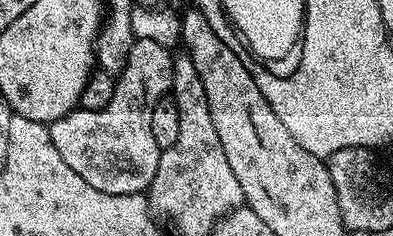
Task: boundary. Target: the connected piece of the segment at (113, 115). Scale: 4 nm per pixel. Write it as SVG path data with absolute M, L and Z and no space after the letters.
M150 38L133 39L132 48L126 58L126 66L119 76L115 77L114 98L102 110L86 110L77 107L67 112L62 118L53 120L47 125L50 142L54 142L54 150L62 154L62 160L70 170L74 170L94 190L102 190L102 194L114 194L121 198L131 198L147 193L150 182L154 182L154 174L158 174L158 162L162 149L154 142L154 130L150 130L150 114L152 108L164 96L169 95L172 86L173 49L167 44L159 44Z

